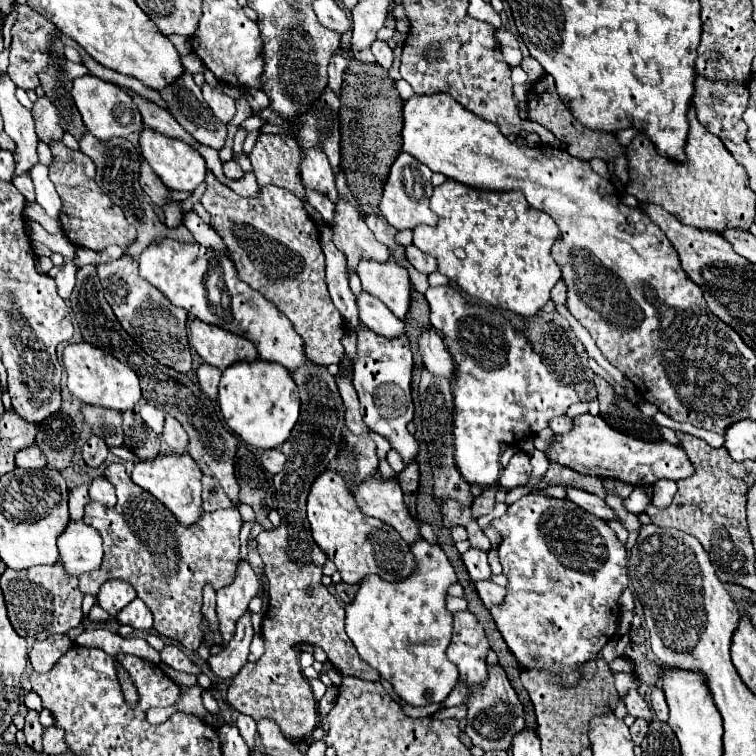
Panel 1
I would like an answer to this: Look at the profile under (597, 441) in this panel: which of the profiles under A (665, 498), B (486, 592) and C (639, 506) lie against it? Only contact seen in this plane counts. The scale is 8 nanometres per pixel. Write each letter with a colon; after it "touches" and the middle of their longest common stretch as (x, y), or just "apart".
A: touches (665, 479)
B: apart
C: touches (643, 486)

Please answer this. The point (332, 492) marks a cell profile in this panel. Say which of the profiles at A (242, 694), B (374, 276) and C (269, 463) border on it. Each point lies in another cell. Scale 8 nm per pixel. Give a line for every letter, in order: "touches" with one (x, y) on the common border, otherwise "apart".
A: touches (307, 518)
B: apart
C: apart

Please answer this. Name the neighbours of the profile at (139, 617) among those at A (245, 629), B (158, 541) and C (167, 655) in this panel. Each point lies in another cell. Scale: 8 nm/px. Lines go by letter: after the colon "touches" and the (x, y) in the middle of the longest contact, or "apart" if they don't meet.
A: apart
B: touches (148, 610)
C: apart

